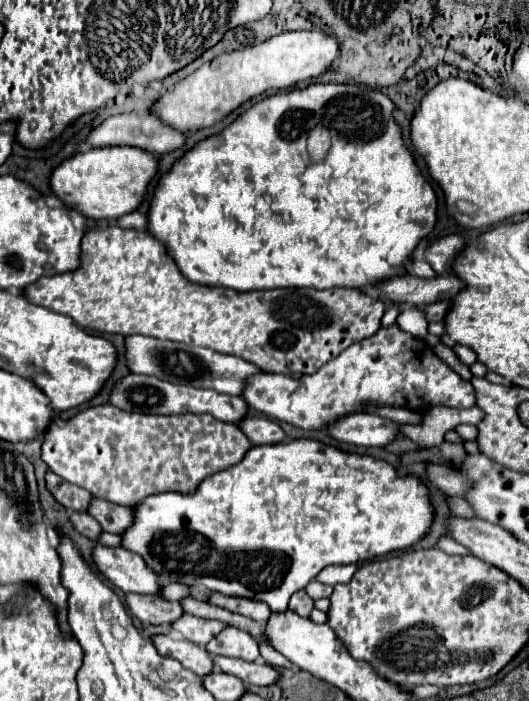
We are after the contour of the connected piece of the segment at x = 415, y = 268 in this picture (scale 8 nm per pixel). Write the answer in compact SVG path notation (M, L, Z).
M416 259L408 263L406 271L412 273L412 275L418 275L418 277L434 277L434 275L436 275L428 263L424 263L424 261L416 261Z

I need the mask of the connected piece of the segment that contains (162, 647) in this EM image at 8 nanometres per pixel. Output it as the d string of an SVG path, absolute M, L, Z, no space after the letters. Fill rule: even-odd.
M152 635L152 643L160 655L180 661L184 669L190 669L200 677L212 671L212 655L200 645L184 639L170 639L168 635Z

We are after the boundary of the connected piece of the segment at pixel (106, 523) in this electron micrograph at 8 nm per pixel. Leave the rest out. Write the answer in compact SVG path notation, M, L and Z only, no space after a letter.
M92 499L88 505L88 515L92 515L108 533L122 533L132 523L130 507L122 507L104 499Z

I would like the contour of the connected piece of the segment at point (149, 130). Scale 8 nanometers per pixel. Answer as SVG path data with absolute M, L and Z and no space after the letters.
M122 113L122 115L112 115L104 119L96 129L92 129L86 137L86 143L90 147L106 147L106 145L130 145L138 147L150 153L168 153L172 149L178 149L184 143L184 135L168 125L164 125L158 117L148 115L148 113Z

